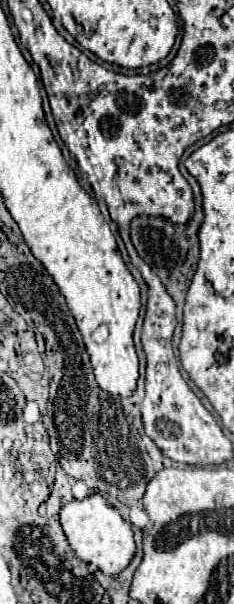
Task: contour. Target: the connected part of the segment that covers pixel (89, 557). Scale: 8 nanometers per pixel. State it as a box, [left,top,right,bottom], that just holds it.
[61,494,135,576]

